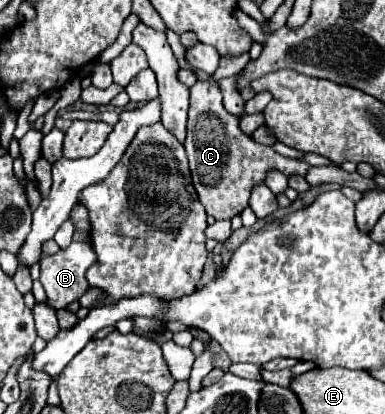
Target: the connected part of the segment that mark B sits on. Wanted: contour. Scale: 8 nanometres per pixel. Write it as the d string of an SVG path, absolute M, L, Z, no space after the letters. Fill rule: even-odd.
M78 202L72 212L70 212L70 222L74 224L74 238L72 238L72 244L64 250L58 250L54 256L44 256L40 260L40 282L46 290L46 296L48 296L48 302L54 306L54 308L66 308L70 302L74 300L80 300L80 296L86 292L88 288L88 282L86 282L86 272L90 266L98 264L98 258L96 258L96 252L92 248L92 228L90 228L90 214L88 214L88 208Z

